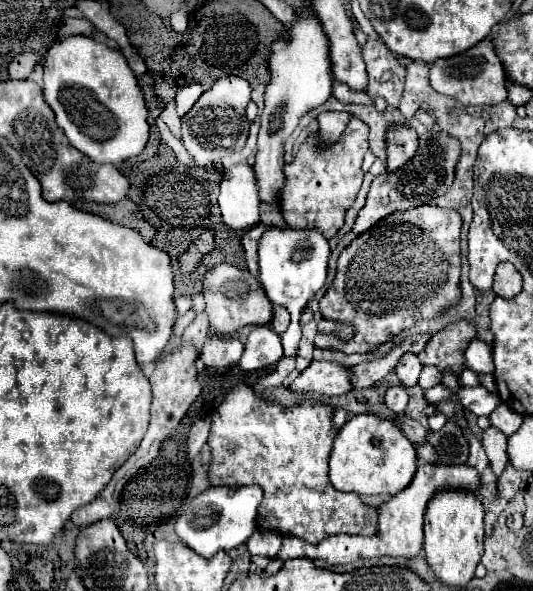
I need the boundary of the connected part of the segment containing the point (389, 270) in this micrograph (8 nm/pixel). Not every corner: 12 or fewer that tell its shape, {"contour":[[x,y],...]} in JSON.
{"contour":[[396,211],[356,237],[320,299],[372,353],[462,299],[458,211]]}

